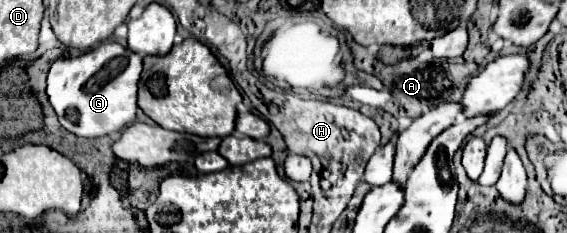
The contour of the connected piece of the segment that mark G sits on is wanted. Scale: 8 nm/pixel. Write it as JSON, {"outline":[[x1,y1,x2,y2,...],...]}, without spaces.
{"outline":[[103,42,77,58,53,62,47,76,47,96,65,130,81,138,99,138,135,122,139,74,141,58,135,52,117,42]]}

